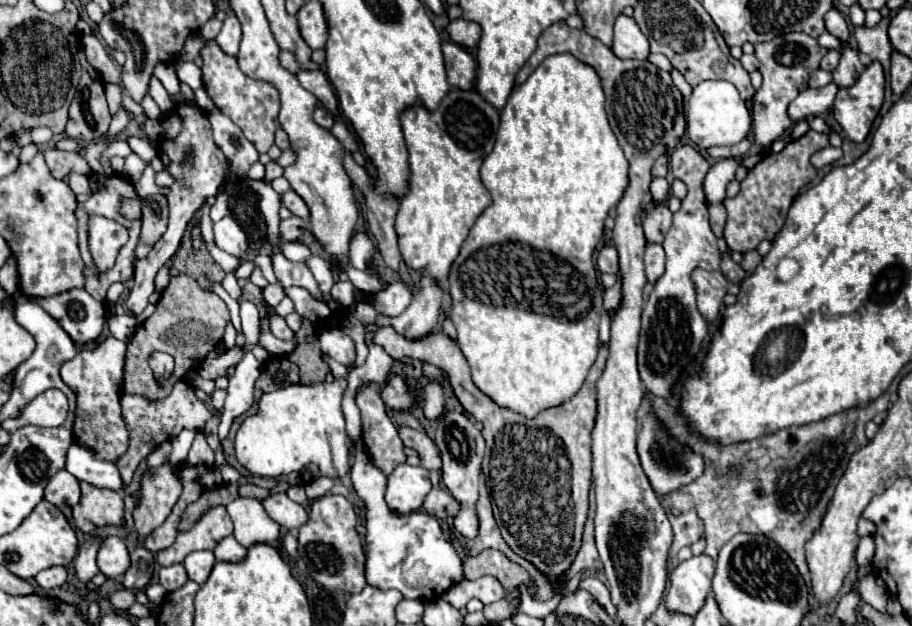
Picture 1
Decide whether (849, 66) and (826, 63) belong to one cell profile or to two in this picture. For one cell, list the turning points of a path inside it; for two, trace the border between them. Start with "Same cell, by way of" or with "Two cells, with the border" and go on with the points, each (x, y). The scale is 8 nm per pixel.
Two cells, with the border (832, 73), (833, 70), (835, 70), (835, 68), (837, 68), (837, 66), (839, 65), (841, 59), (840, 49)

